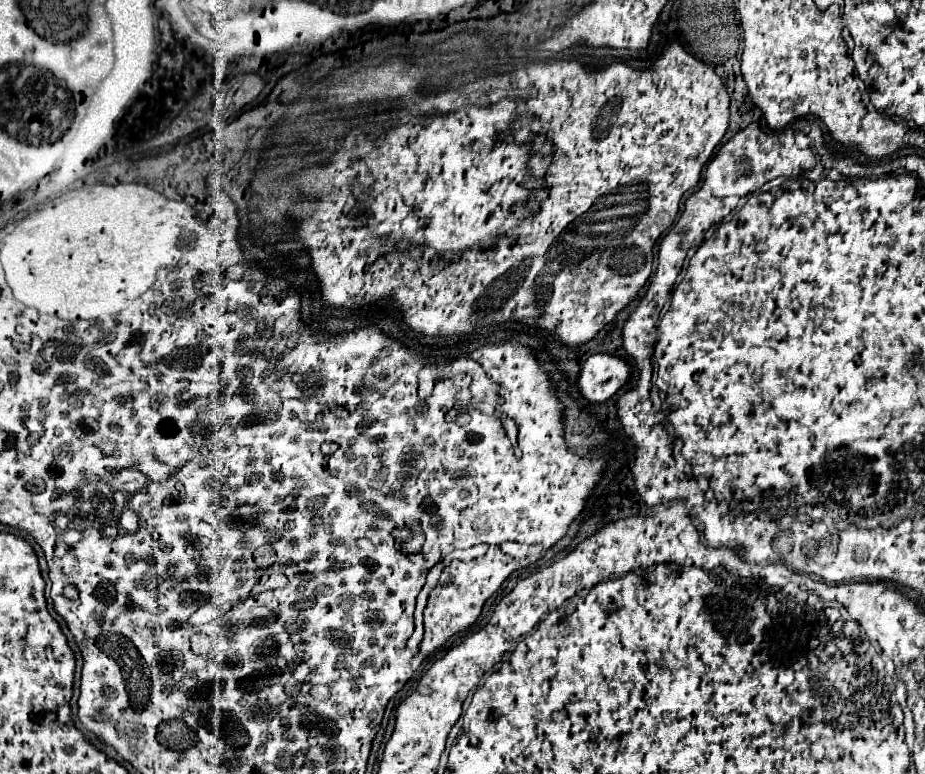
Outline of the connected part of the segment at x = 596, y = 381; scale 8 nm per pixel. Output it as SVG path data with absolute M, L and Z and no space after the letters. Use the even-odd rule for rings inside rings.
M610 353L592 355L580 371L578 389L584 399L600 403L618 393L630 381L630 375L632 367L626 359Z

